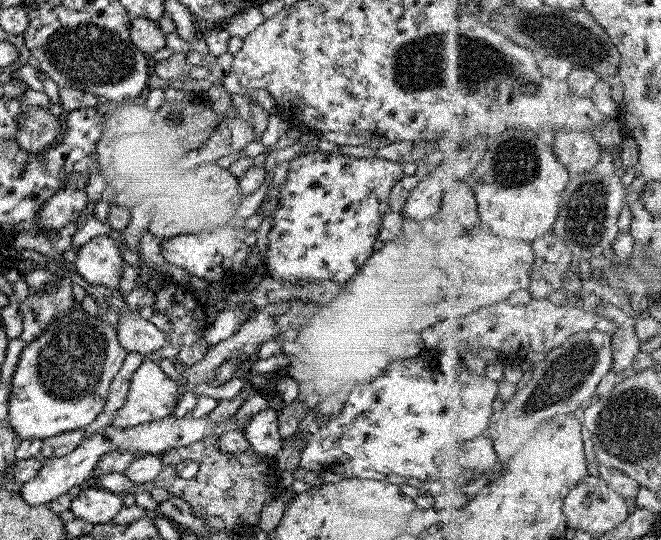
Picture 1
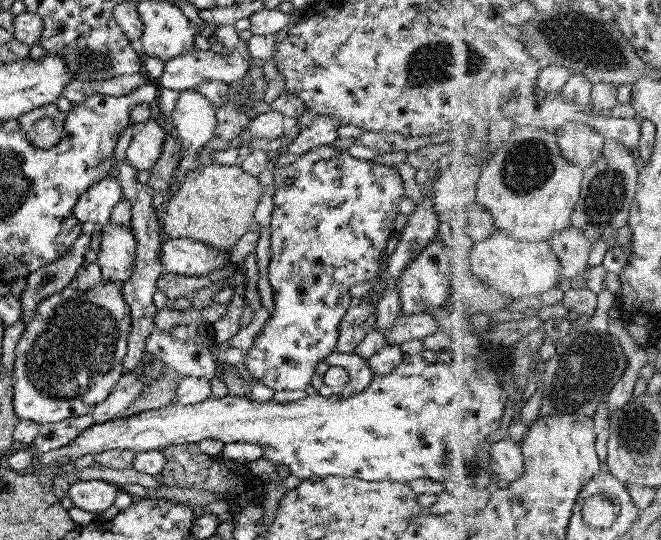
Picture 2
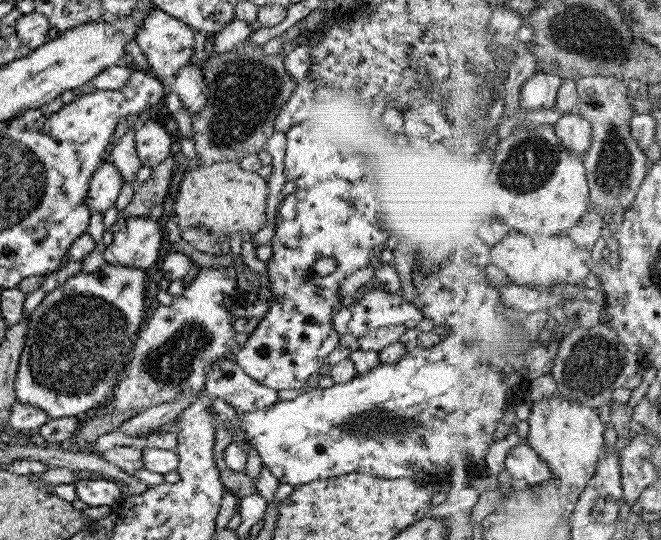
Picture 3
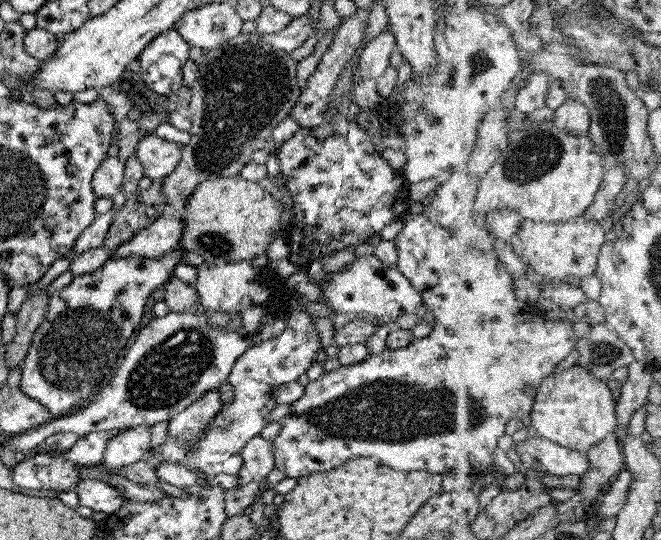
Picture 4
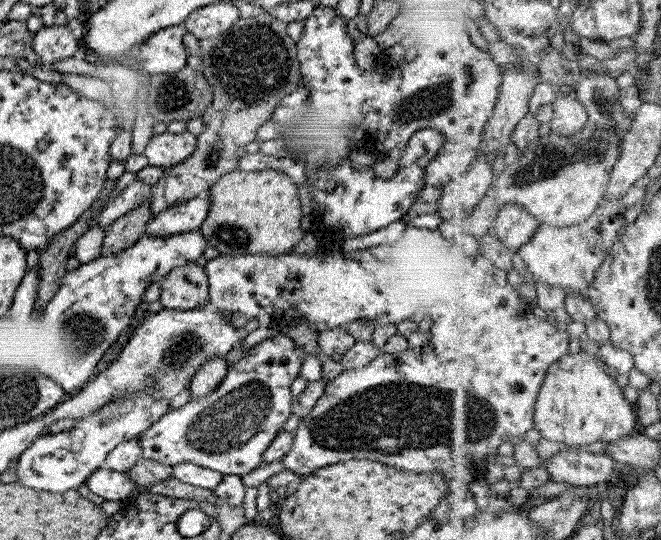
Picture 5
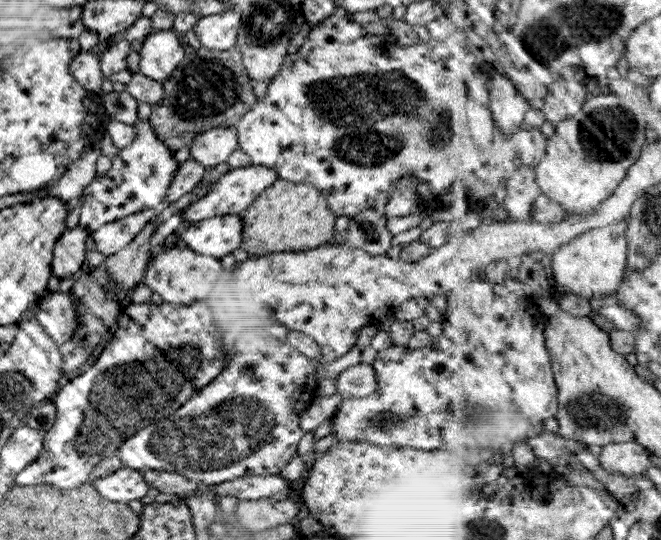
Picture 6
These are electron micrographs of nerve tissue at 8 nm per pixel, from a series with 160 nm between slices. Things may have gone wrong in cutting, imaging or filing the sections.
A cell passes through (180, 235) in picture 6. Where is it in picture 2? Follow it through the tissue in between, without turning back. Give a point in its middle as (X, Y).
(68, 359)

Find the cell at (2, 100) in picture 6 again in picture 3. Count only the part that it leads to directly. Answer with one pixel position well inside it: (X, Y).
(17, 187)

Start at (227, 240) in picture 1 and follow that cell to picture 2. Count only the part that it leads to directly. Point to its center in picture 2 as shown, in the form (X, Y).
(178, 256)

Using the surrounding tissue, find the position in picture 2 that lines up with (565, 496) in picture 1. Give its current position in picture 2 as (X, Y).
(573, 501)

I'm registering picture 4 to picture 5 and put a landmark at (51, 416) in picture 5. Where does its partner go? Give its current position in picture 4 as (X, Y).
(48, 425)

